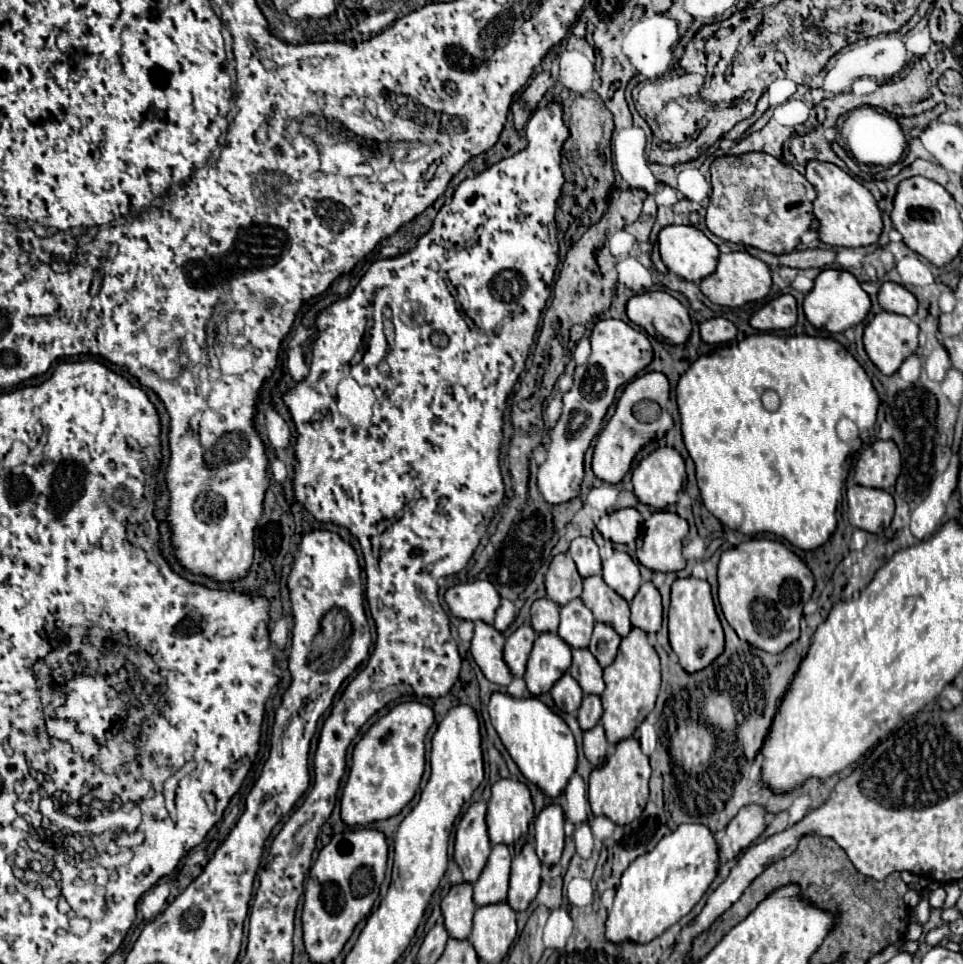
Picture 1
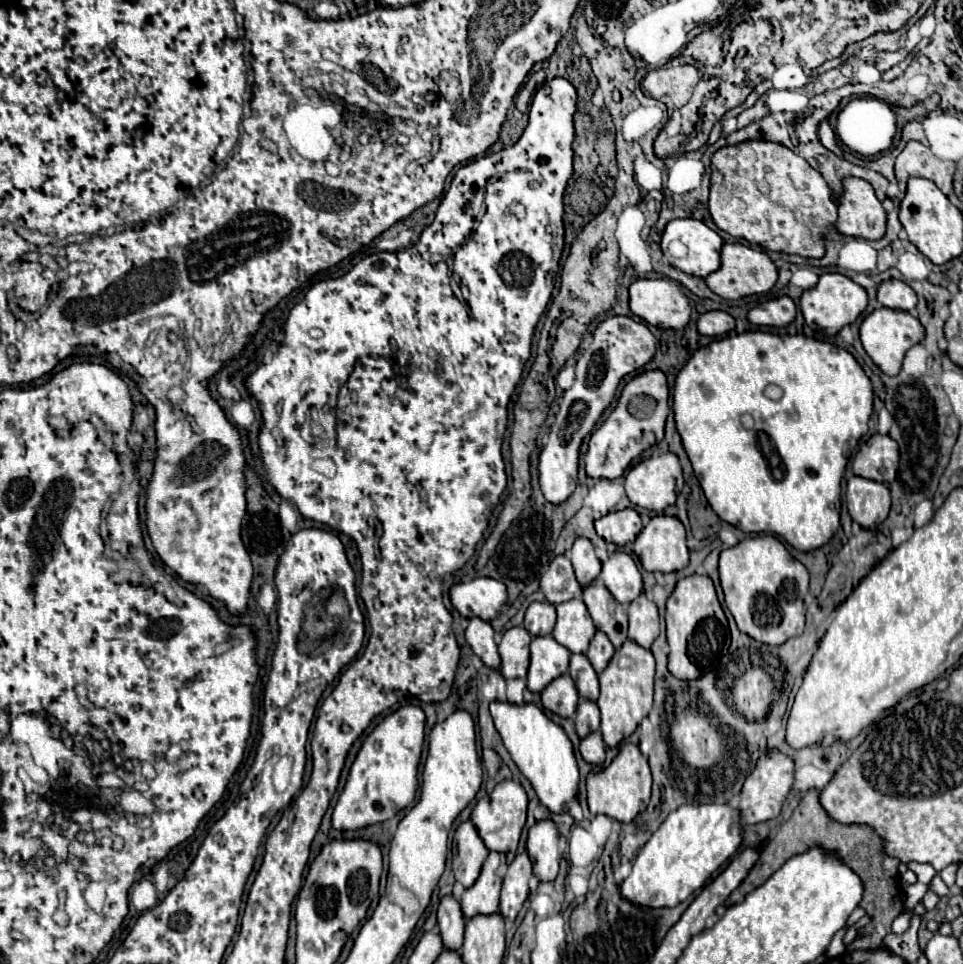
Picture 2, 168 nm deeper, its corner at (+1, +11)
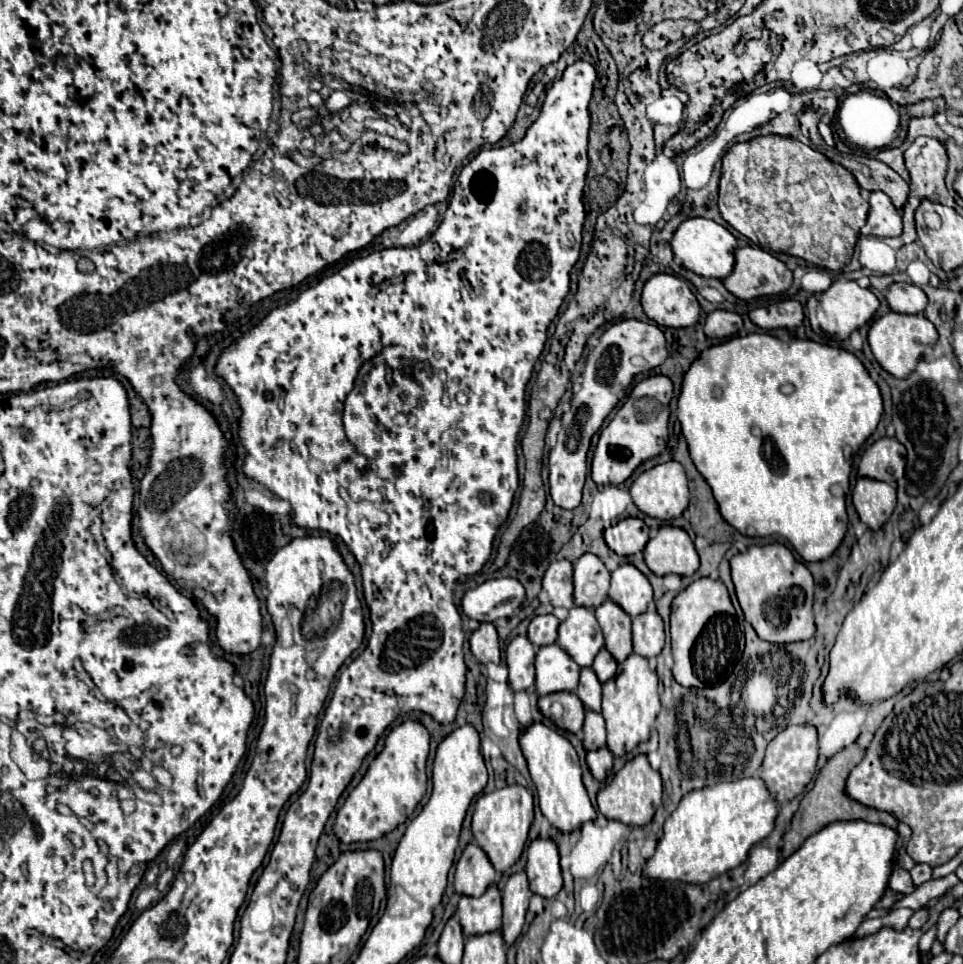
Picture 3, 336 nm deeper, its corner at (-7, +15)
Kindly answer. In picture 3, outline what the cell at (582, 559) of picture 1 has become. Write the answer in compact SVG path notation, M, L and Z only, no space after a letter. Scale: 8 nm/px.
M584 553L574 563L574 601L582 607L598 607L608 597L610 571L594 553Z

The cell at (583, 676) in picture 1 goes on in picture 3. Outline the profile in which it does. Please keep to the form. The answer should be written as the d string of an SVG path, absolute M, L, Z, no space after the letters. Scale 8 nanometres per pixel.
M582 667L580 671L580 683L576 689L576 695L584 703L586 709L590 711L600 711L602 703L602 683L598 681L596 673L590 667Z

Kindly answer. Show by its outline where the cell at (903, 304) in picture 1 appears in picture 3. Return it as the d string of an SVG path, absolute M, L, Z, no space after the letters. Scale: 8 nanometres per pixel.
M892 283L888 287L888 305L892 311L896 313L922 313L926 303L928 303L928 297L926 293L912 285L912 283Z

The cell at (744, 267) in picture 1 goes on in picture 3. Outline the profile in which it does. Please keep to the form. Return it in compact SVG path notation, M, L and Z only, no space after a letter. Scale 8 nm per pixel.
M738 247L732 273L722 279L724 287L738 299L748 301L762 295L776 295L792 285L792 271L770 251L760 247Z

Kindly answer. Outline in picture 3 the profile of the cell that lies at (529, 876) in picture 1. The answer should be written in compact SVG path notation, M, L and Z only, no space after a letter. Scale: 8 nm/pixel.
M520 871L520 873L510 875L510 879L502 891L502 905L504 905L502 935L504 935L506 945L512 945L522 931L530 897L532 897L532 891L528 889L526 873Z

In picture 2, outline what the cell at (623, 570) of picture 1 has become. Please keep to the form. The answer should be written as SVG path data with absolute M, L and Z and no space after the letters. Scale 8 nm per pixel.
M622 551L610 555L610 559L602 565L600 579L622 605L632 603L642 593L642 575L632 557Z

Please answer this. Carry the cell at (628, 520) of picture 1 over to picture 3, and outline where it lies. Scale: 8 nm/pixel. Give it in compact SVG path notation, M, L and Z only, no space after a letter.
M628 517L604 531L604 539L618 555L634 555L648 543L648 525L638 517Z

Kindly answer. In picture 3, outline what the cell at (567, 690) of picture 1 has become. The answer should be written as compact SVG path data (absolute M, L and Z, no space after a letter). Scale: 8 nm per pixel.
M558 691L550 695L542 695L538 701L538 707L560 729L566 729L570 733L578 733L582 729L584 705L580 705L580 699L576 697L576 693Z

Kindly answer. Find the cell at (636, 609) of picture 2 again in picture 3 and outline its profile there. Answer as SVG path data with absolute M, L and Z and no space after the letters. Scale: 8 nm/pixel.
M650 605L648 611L632 619L632 641L634 641L634 653L646 659L654 659L662 651L664 621L654 609L654 605Z

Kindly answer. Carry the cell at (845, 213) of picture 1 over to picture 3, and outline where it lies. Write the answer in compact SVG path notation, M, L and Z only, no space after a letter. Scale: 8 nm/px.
M872 191L868 203L870 203L868 219L860 233L872 237L898 237L902 233L902 219L896 207L892 205L890 197L886 193Z

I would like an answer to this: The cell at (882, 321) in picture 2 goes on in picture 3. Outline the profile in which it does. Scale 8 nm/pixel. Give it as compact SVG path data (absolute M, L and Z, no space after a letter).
M894 311L878 317L868 331L868 343L876 361L882 365L882 369L886 369L890 375L898 379L904 379L914 371L924 349L928 345L934 345L936 339L938 339L936 327L924 315L902 315Z

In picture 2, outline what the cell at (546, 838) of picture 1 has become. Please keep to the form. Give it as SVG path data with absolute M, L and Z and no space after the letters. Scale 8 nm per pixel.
M540 821L528 831L528 841L526 841L526 853L532 861L532 873L540 881L554 881L558 875L558 831L552 821Z

